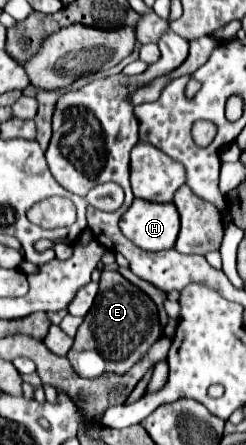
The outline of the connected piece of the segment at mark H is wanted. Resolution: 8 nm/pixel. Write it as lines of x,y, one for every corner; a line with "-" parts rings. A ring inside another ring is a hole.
134,199
120,219
122,233
144,251
172,249
180,231
180,217
174,203
152,203

